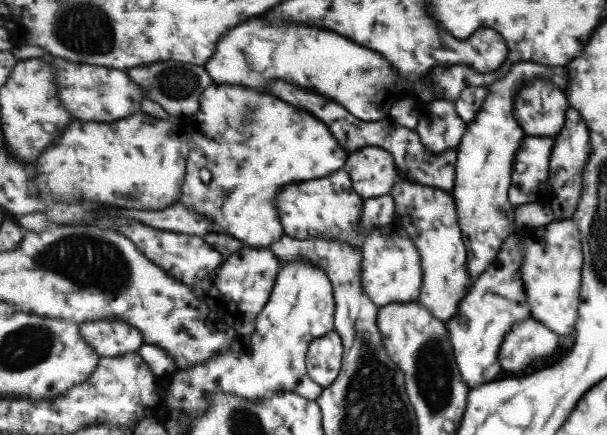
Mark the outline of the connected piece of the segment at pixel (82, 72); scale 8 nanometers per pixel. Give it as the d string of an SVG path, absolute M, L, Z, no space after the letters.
M55 58L53 62L59 72L61 98L65 102L65 108L73 116L83 120L95 120L95 122L113 122L113 120L121 120L141 112L145 92L125 72L111 70L105 66L73 64L73 62L67 62L65 58Z

